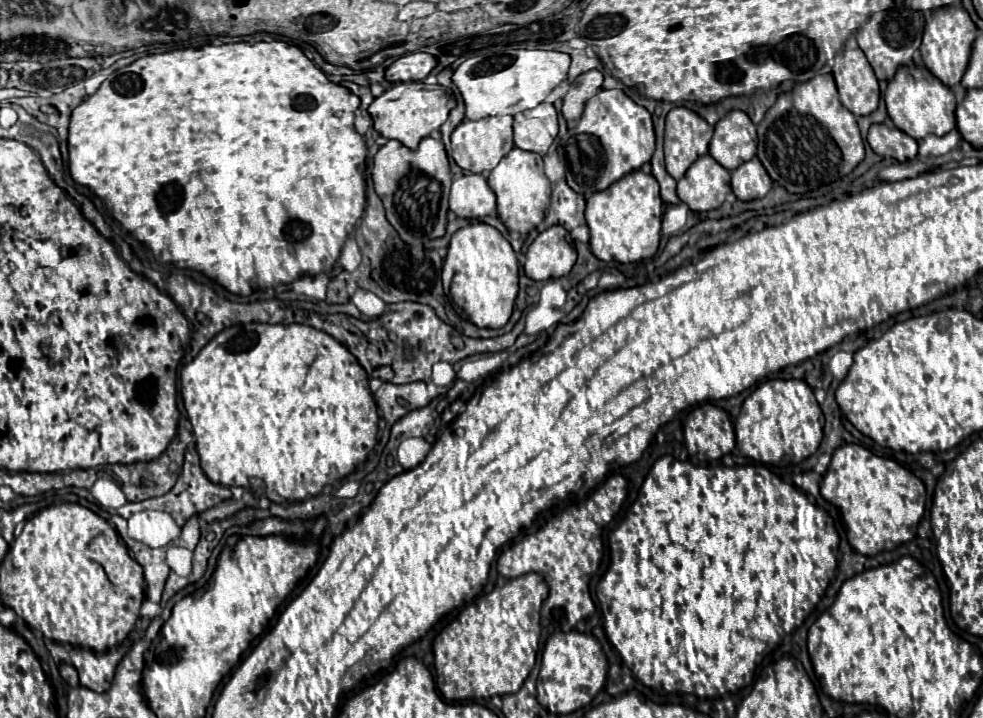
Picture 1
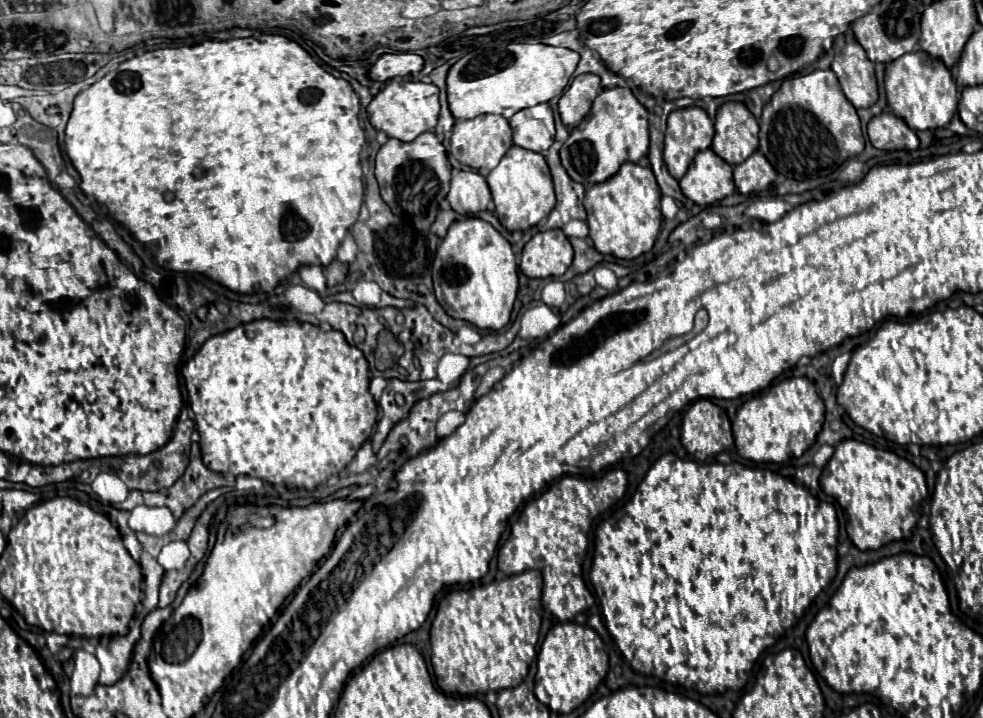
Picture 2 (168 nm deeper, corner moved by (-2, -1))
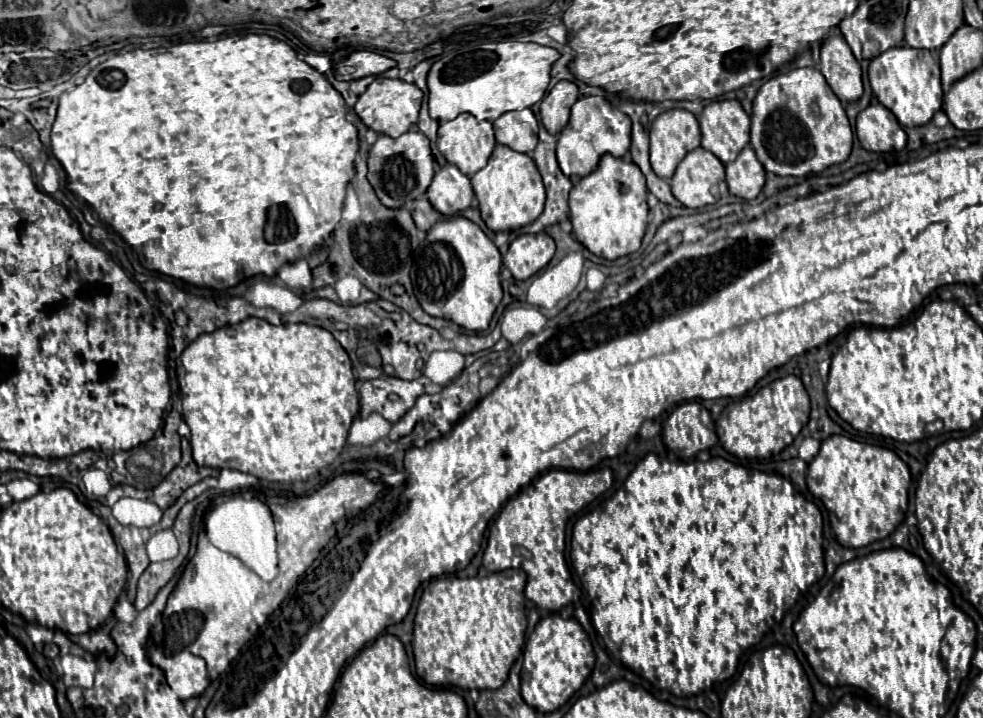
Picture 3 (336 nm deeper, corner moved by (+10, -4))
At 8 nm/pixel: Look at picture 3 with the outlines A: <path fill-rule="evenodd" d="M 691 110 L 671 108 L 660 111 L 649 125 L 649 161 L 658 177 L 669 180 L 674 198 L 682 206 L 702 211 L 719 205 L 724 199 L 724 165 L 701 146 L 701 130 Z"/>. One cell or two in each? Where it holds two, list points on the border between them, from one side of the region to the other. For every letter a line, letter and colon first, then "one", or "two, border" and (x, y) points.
A: two, border (700, 146), (691, 150), (677, 164), (669, 179)

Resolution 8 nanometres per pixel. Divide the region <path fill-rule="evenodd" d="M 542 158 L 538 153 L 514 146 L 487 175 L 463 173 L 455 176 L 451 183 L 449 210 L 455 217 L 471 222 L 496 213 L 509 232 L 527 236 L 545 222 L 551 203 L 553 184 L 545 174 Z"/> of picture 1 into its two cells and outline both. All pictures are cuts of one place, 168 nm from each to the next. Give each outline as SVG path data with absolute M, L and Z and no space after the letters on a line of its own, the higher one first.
M514 146L486 175L488 184L496 195L496 215L509 232L521 234L523 237L545 222L551 203L553 184L545 174L542 158L538 153L523 151Z
M463 173L453 178L449 210L459 219L471 222L497 212L497 200L486 175Z

